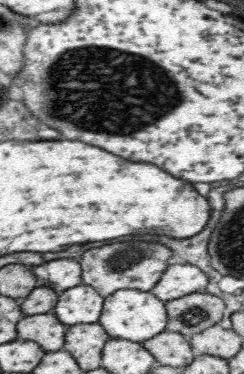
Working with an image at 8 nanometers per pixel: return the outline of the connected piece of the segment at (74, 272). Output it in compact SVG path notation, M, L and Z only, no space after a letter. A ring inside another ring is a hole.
M68 258L52 260L42 266L34 266L32 270L38 276L38 280L42 280L42 284L50 286L54 292L64 292L68 288L82 284L82 278L80 278L82 268L76 260L68 260Z

